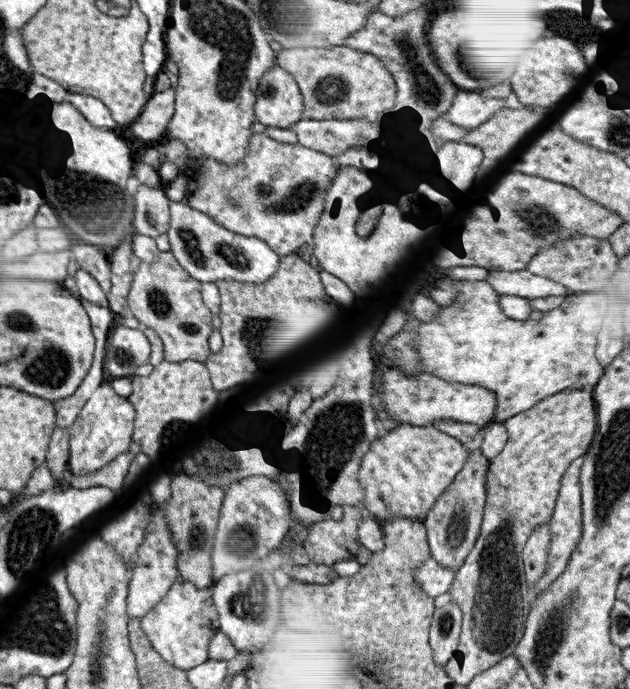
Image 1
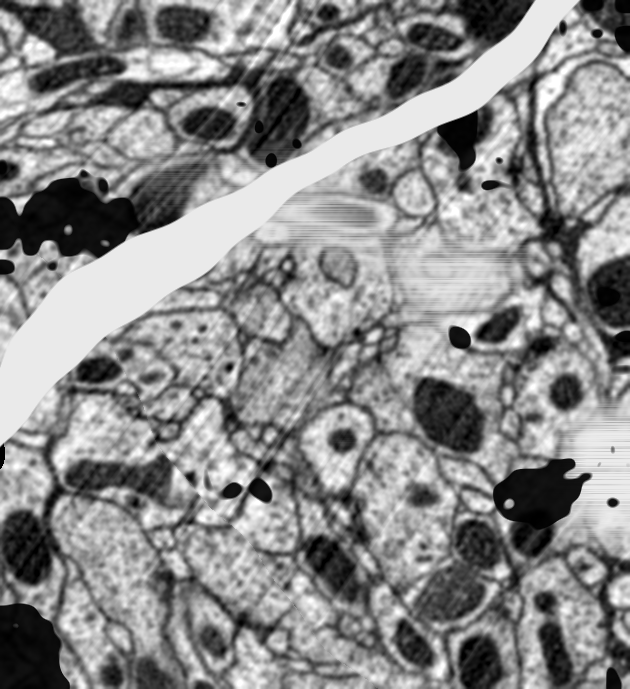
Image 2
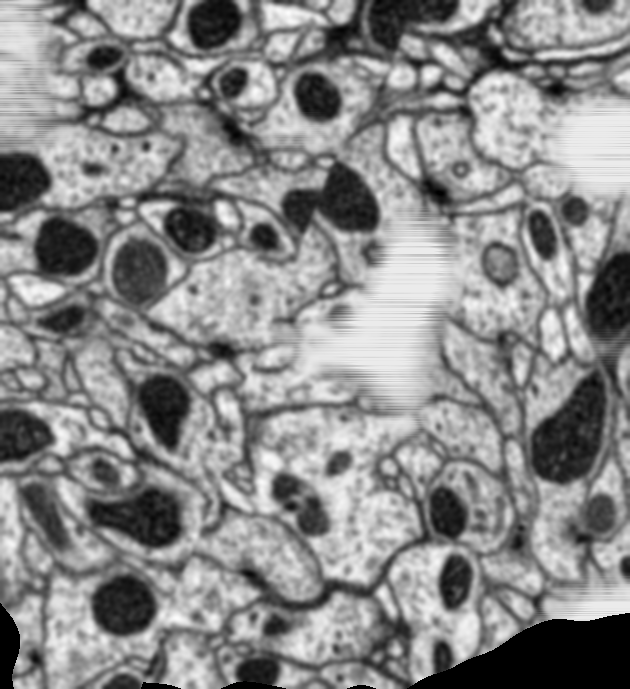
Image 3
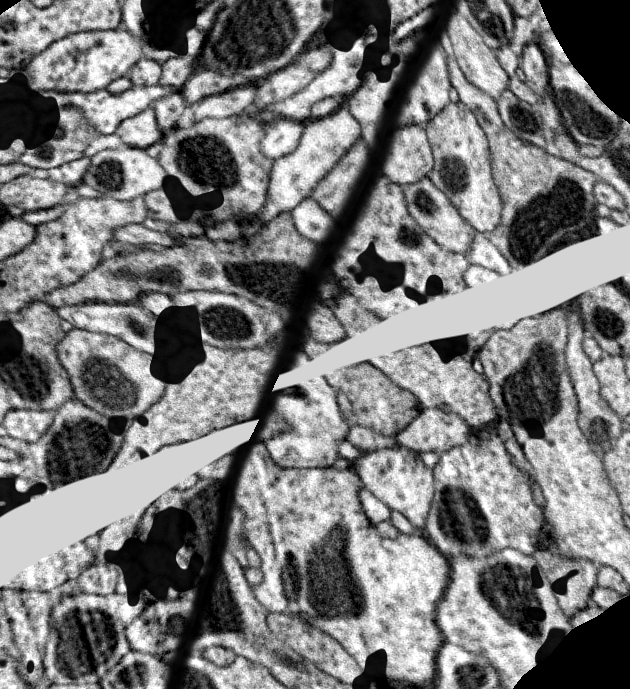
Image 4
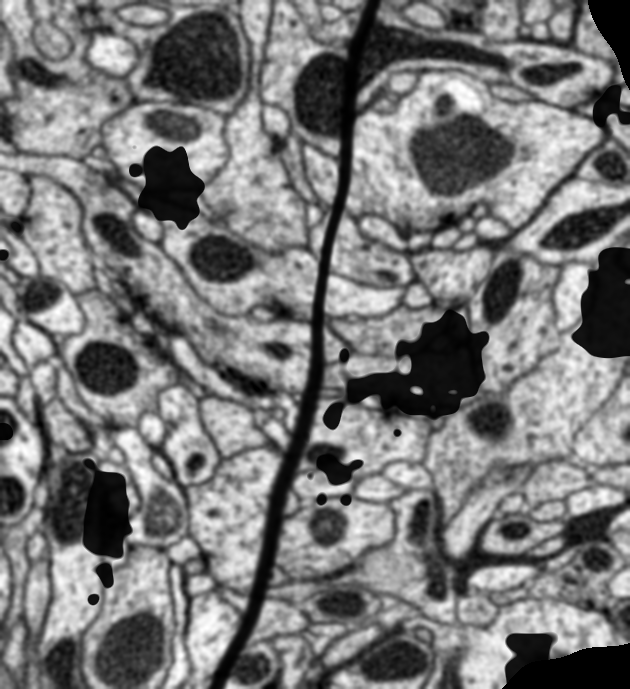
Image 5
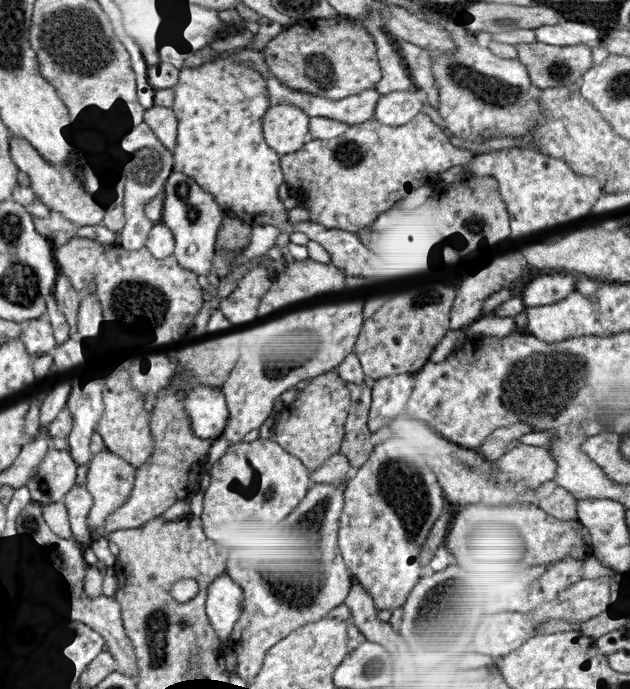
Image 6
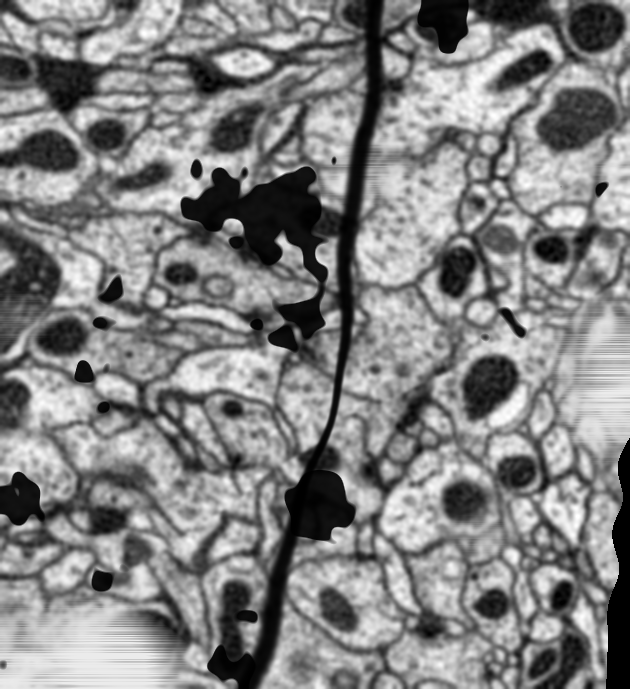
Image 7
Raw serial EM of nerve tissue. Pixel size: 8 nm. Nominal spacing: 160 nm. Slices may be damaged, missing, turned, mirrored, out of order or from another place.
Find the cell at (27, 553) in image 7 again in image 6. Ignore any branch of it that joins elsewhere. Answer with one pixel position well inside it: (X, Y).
(495, 382)

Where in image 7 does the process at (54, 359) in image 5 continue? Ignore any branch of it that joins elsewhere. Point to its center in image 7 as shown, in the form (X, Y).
(545, 412)

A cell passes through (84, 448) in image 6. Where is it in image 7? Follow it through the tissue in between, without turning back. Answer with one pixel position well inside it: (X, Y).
(526, 516)

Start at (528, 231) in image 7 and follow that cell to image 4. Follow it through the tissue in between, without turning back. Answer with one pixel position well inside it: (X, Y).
(353, 60)

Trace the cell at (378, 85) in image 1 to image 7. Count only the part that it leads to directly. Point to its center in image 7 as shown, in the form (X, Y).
(341, 129)

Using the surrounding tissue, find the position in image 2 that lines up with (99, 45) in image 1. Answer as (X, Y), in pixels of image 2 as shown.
(592, 144)

